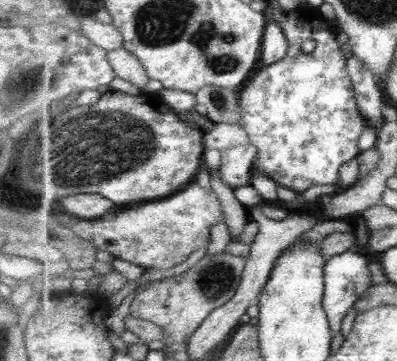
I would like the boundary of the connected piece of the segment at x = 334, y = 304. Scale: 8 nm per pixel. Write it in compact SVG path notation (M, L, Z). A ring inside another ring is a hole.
M347 251L346 253L335 255L327 259L324 272L326 281L324 309L330 320L332 334L339 334L339 332L341 332L343 318L349 314L351 308L354 308L357 300L363 297L372 288L373 280L371 280L369 263L369 259L353 251Z

